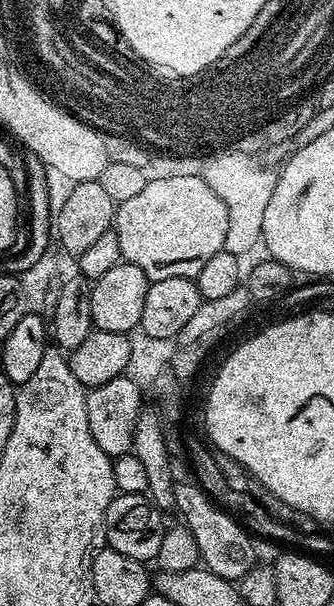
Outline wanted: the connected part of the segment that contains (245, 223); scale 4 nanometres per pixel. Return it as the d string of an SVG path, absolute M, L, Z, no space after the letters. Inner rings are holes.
M216 152L198 165L198 175L203 181L225 202L225 210L229 210L229 230L225 230L223 251L238 256L246 257L246 252L251 252L255 247L260 247L263 238L263 223L265 222L265 206L269 206L269 198L273 198L273 190L277 180L273 180L270 172L251 165L251 159L245 152Z

